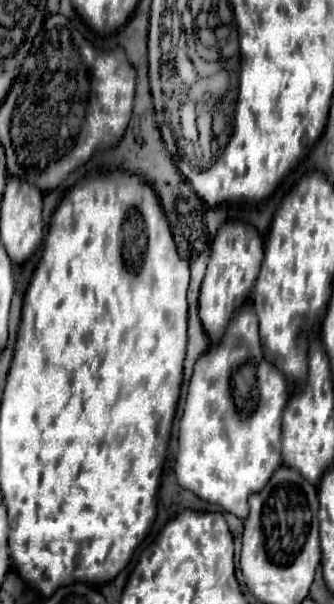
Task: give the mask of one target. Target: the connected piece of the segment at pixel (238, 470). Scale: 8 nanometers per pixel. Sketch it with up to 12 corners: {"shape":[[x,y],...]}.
{"shape":[[247,303],[195,365],[177,483],[247,519],[287,379]]}

